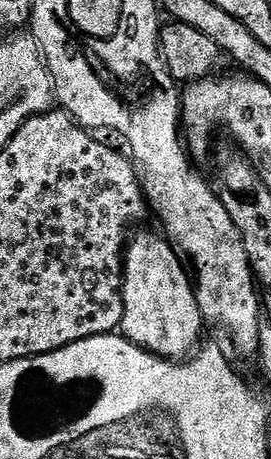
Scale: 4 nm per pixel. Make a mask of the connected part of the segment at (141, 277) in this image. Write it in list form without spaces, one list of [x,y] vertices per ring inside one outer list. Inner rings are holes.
[[[133,233],[123,251],[124,315],[120,318],[121,328],[119,327],[119,329],[122,331],[123,337],[134,343],[135,346],[149,350],[159,358],[180,360],[193,353],[194,347],[201,341],[201,339],[199,340],[200,329],[205,329],[206,323],[198,308],[196,294],[192,291],[191,277],[184,263],[181,262],[179,254],[176,253],[175,246],[168,241],[167,237],[157,234]]]

